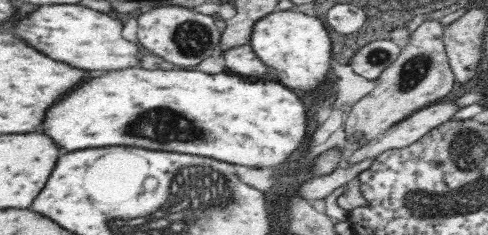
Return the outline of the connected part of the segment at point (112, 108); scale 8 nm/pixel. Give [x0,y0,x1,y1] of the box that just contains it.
[41,65,308,167]

